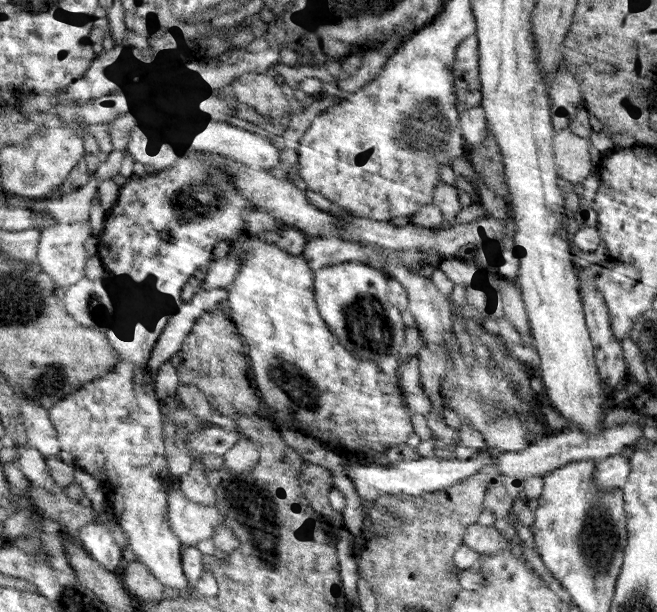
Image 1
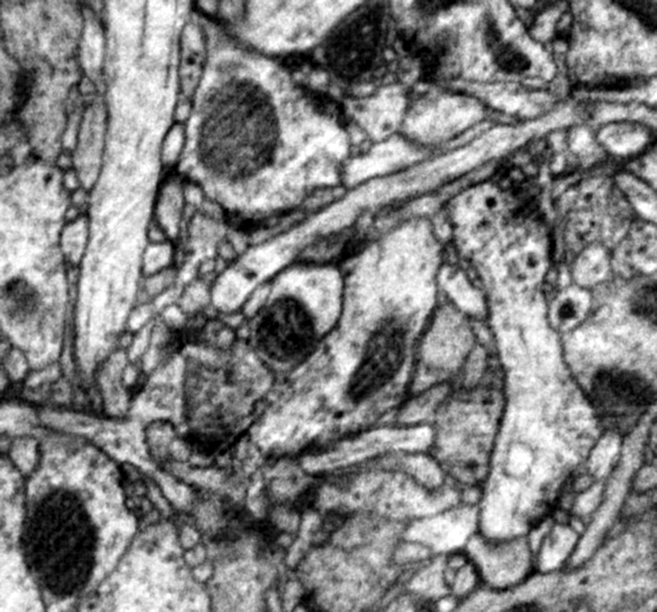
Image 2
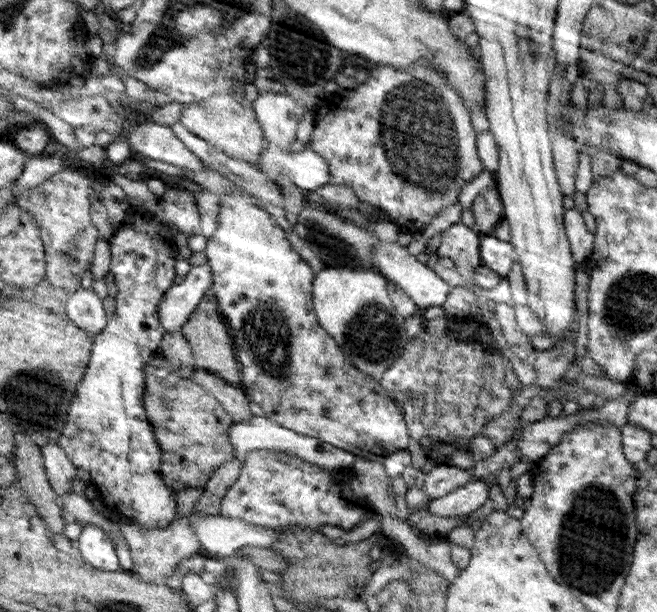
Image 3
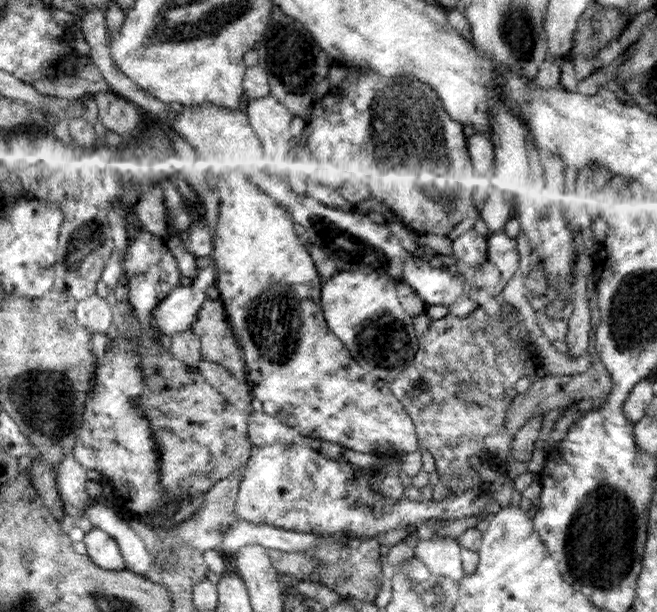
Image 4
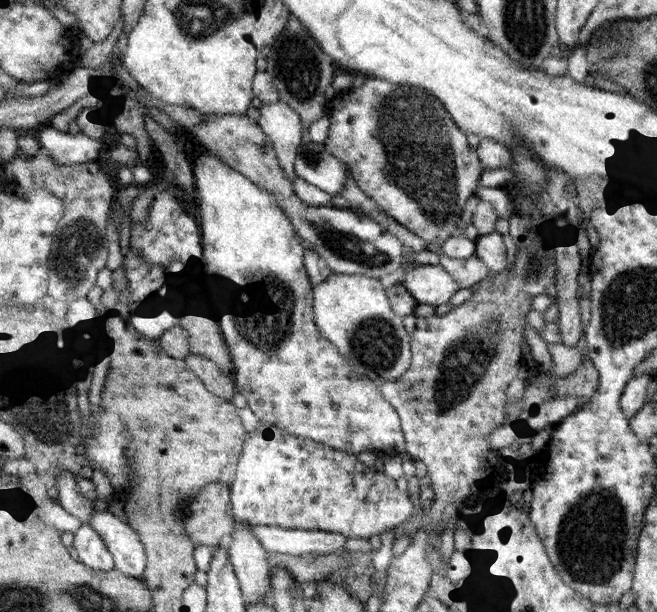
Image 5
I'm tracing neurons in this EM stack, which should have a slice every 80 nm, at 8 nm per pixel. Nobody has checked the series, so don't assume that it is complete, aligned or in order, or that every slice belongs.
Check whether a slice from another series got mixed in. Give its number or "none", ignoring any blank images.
none

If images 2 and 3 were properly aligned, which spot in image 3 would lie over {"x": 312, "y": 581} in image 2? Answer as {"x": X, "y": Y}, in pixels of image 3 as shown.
{"x": 344, "y": 581}

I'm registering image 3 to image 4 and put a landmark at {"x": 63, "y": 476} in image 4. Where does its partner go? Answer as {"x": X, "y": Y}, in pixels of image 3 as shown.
{"x": 54, "y": 475}

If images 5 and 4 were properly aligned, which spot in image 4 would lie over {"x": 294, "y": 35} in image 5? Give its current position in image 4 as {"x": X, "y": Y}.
{"x": 285, "y": 34}

